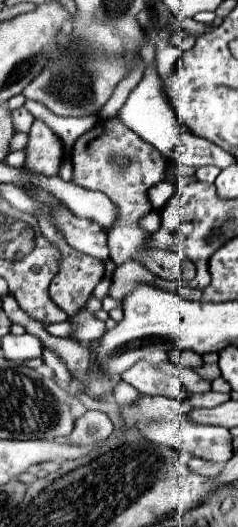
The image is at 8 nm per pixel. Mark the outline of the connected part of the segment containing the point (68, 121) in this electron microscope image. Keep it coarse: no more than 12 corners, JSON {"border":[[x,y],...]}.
{"border":[[37,101],[25,107],[44,121],[65,145],[69,155],[76,140],[100,118],[59,117]]}

